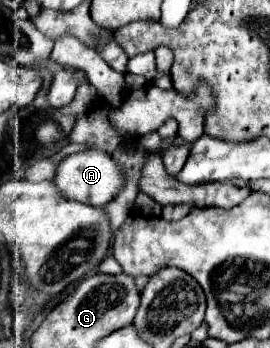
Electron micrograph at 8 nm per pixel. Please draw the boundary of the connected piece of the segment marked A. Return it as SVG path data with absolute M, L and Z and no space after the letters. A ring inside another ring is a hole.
M82 150L82 152L66 156L58 164L52 182L58 188L58 192L62 194L62 198L100 208L100 206L108 204L116 196L116 192L122 188L124 174L122 174L122 168L112 160L110 154L100 152L100 150Z

